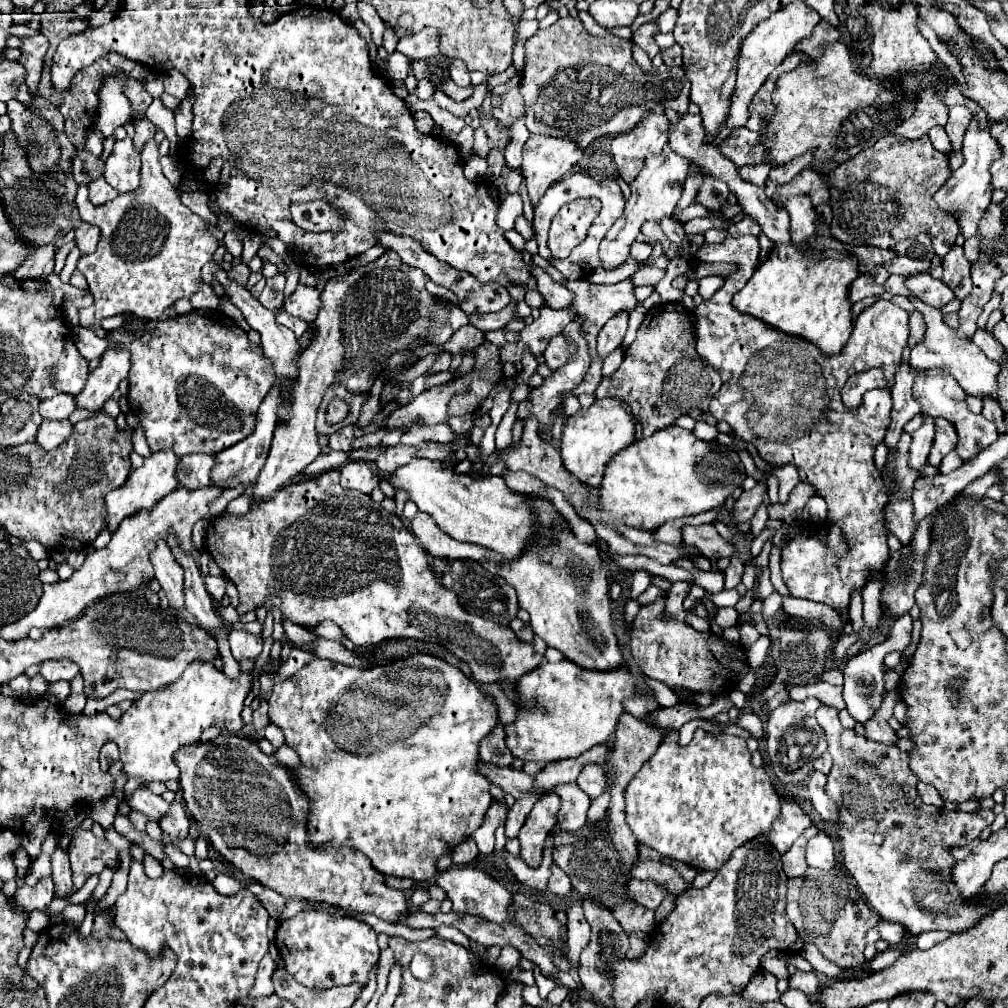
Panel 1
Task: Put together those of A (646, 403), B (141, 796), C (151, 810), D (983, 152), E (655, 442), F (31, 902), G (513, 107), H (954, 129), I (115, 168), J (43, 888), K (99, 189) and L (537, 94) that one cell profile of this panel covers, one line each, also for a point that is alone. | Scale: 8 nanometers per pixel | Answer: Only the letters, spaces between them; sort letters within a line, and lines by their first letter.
A
B C
D
E
F J
G
H
I
K
L

